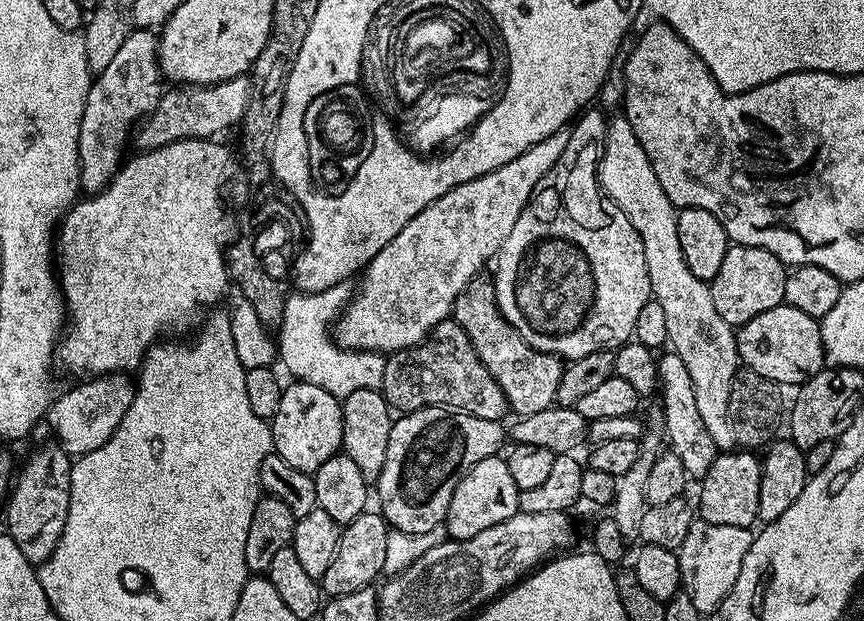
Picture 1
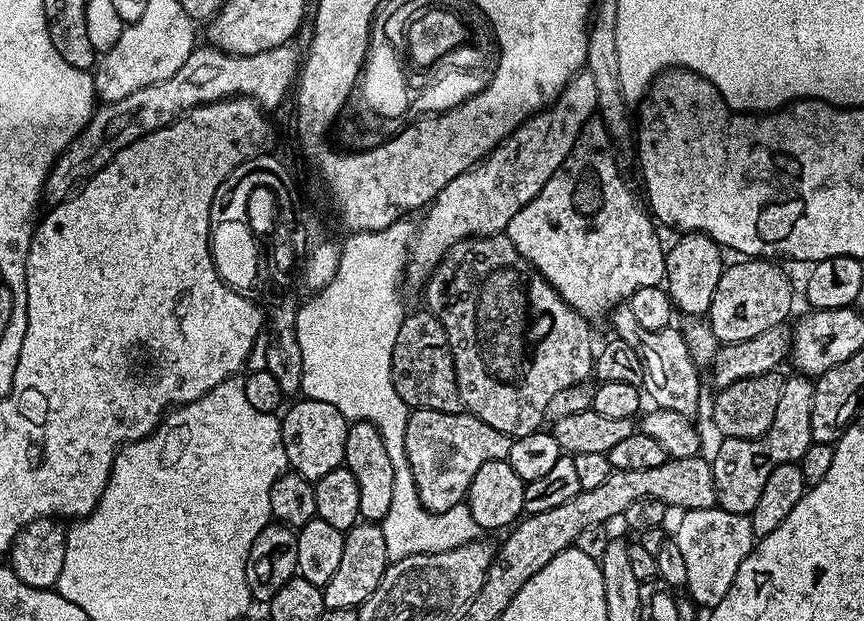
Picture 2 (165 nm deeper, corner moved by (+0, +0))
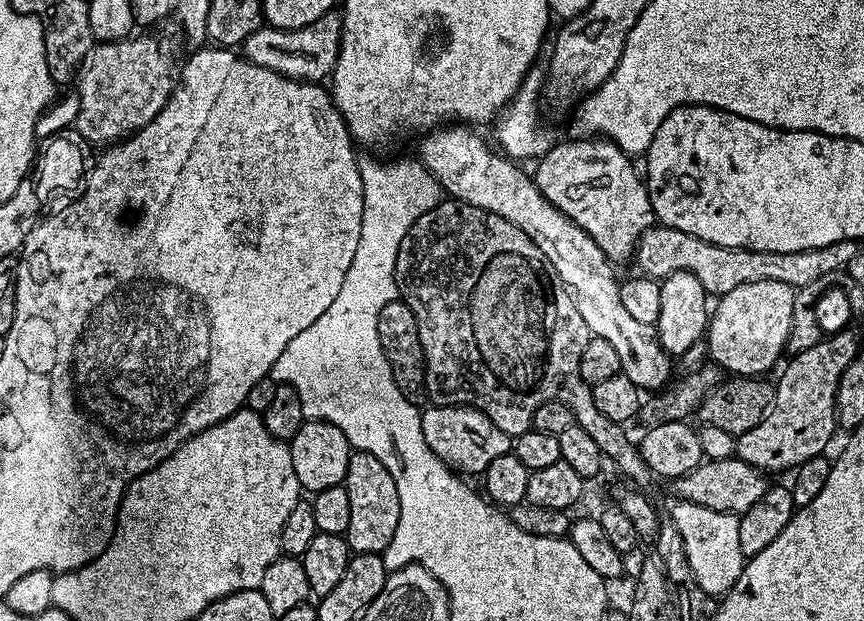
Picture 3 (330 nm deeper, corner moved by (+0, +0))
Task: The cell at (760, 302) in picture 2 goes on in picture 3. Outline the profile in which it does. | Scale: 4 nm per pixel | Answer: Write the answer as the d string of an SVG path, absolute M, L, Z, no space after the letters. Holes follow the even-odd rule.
M759 280L738 286L730 290L726 295L715 301L710 312L710 319L706 329L706 352L709 357L717 360L715 363L728 371L736 378L756 378L767 368L776 364L780 351L785 351L788 343L788 335L792 329L792 319L796 309L797 289L791 288L786 282L774 282L773 280Z

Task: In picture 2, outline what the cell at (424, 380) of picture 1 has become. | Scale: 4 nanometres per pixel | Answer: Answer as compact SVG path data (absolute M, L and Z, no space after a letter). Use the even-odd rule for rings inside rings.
M409 311L398 330L392 351L392 381L394 390L409 409L425 408L439 412L459 412L462 405L456 389L454 358L442 322L432 312Z

